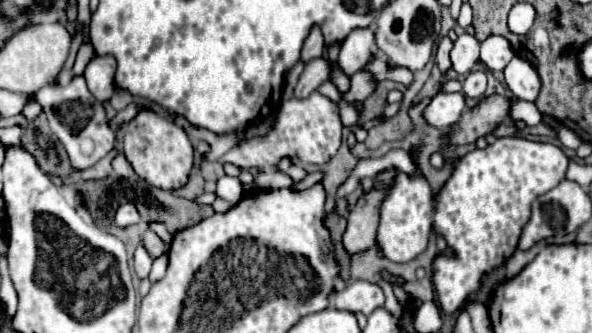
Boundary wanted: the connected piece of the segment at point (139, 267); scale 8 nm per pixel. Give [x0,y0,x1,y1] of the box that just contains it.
[135,241,153,279]

